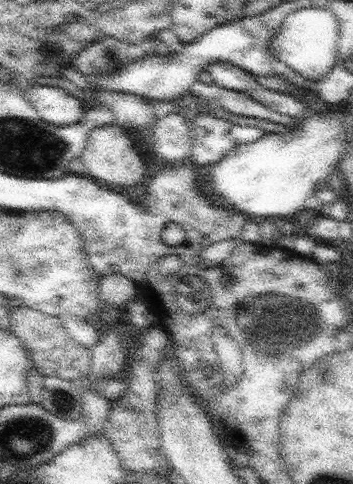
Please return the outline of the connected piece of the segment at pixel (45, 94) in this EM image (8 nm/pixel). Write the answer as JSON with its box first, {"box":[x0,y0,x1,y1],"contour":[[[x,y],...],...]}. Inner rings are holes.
{"box":[26,86,89,126],"contour":[[[37,86],[26,89],[26,96],[36,108],[38,115],[55,126],[69,126],[78,123],[84,117],[89,103],[70,95],[60,87]]]}

